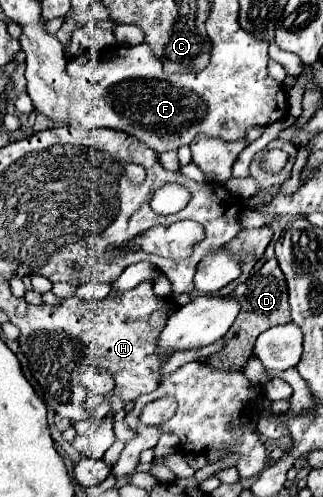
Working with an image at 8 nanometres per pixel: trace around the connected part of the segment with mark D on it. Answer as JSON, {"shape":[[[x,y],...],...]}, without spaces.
{"shape":[[[277,258],[267,260],[257,274],[253,274],[249,280],[239,284],[233,290],[233,296],[237,296],[241,300],[241,312],[225,336],[227,346],[221,352],[207,358],[207,362],[211,366],[223,368],[223,370],[243,368],[243,364],[247,362],[247,358],[253,352],[253,342],[257,340],[257,336],[261,332],[265,332],[267,328],[291,322],[291,308],[289,308],[289,300],[287,300],[287,284],[285,284],[285,276],[277,264]]]}

